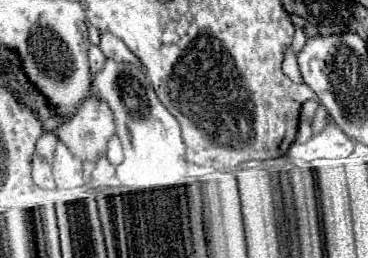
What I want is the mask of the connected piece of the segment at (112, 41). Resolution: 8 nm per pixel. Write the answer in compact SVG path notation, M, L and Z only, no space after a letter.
M100 32L100 44L98 46L106 58L114 58L116 62L138 62L136 56L126 48L126 44L120 38L116 38L114 34Z

